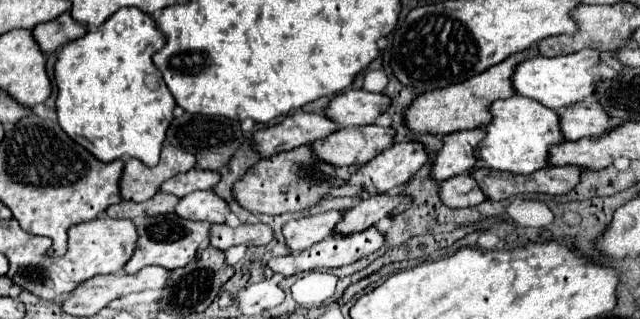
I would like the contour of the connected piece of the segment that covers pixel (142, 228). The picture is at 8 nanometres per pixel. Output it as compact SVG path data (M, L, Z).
M165 213L153 217L139 217L137 229L139 229L139 243L135 255L125 265L127 273L137 273L141 267L147 265L161 265L167 269L177 269L181 265L187 265L189 261L193 261L193 257L197 257L199 245L209 239L211 225L207 221L189 221L177 217L175 213Z

